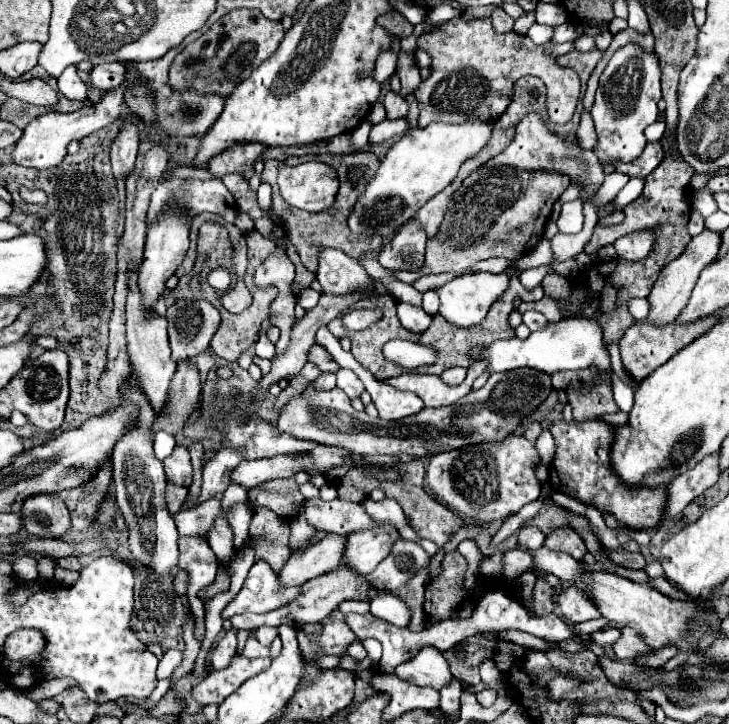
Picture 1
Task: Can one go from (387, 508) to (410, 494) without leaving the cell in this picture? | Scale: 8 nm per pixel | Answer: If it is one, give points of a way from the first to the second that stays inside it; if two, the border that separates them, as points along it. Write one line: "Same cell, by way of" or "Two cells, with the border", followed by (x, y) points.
Two cells, with the border (386, 497), (397, 500), (403, 508), (408, 524), (421, 538), (437, 544), (439, 551), (432, 558)

